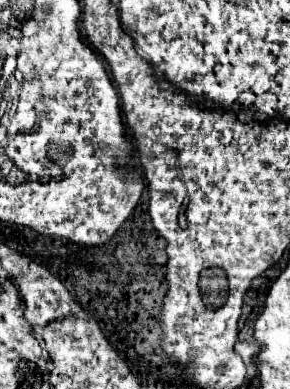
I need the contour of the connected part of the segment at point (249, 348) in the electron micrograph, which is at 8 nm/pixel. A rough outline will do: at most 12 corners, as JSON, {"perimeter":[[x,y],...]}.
{"perimeter":[[238,341],[234,350],[244,362],[254,362],[255,341]]}

